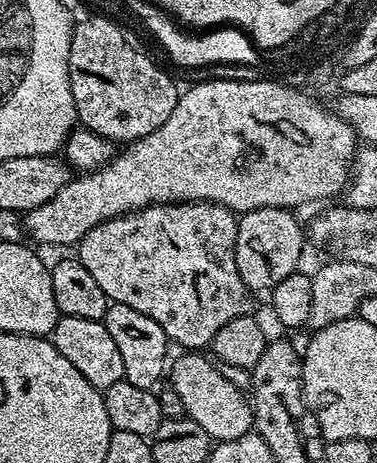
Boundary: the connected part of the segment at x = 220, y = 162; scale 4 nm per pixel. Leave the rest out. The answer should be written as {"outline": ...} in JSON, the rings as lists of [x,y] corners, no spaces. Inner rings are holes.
{"outline":[[[270,78],[251,79],[248,83],[242,83],[239,79],[211,79],[208,83],[199,83],[196,87],[184,90],[179,96],[173,113],[169,113],[169,121],[161,125],[161,129],[153,129],[145,137],[136,139],[134,143],[126,144],[122,148],[121,155],[116,154],[109,162],[97,167],[88,173],[76,174],[67,182],[65,189],[59,190],[54,197],[49,197],[45,205],[37,205],[37,209],[26,212],[25,231],[30,242],[44,243],[47,247],[71,247],[74,248],[97,225],[101,225],[109,219],[116,219],[118,215],[127,215],[130,211],[140,211],[143,207],[152,207],[155,203],[194,203],[202,201],[205,203],[220,203],[231,211],[242,213],[261,209],[262,207],[286,207],[288,209],[300,209],[306,203],[315,203],[318,199],[331,199],[335,194],[342,192],[347,186],[351,173],[351,164],[355,162],[357,154],[357,136],[354,129],[346,123],[334,110],[322,107],[315,99],[310,99],[306,90],[298,87],[287,87]]]}

